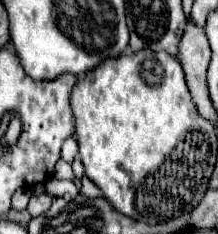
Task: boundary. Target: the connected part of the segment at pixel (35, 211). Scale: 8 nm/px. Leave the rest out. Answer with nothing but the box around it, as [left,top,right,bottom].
[28,193,50,217]

